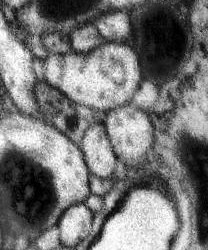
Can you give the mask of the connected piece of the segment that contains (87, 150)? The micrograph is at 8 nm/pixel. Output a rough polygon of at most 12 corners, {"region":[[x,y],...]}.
{"region":[[103,124],[80,148],[90,174],[111,178],[118,157]]}

